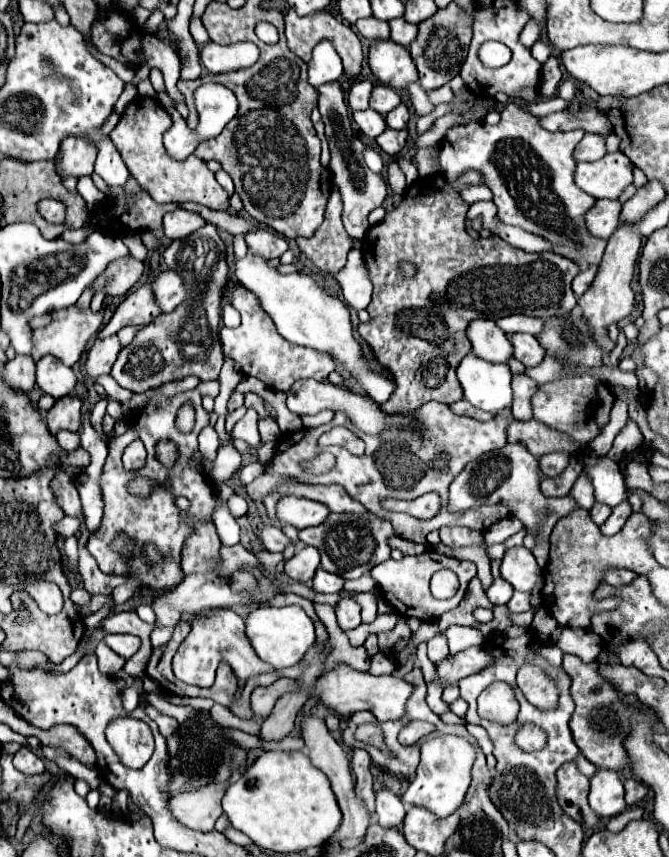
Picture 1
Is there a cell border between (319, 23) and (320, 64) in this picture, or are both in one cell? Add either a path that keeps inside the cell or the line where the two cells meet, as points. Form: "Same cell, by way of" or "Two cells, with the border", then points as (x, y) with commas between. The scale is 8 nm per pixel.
Two cells, with the border (307, 62), (309, 59), (312, 59), (314, 48), (320, 42), (330, 41), (342, 59), (344, 74)

